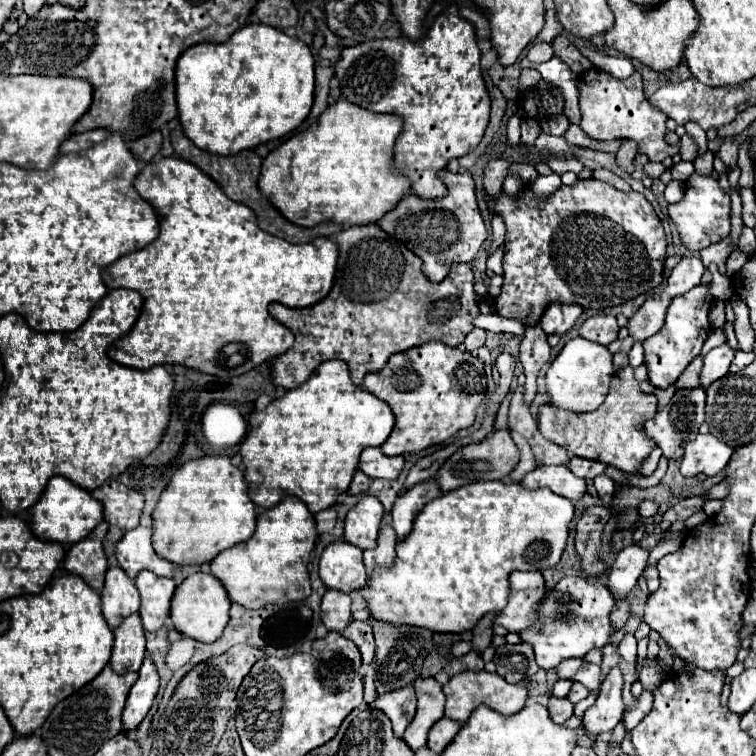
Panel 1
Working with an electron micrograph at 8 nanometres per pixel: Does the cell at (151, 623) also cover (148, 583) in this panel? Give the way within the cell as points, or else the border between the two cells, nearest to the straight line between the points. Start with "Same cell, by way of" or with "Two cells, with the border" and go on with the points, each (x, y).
Same cell, by way of (146, 617), (145, 607), (142, 589)

